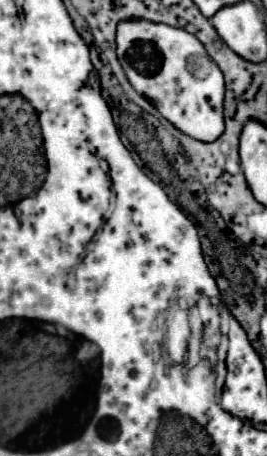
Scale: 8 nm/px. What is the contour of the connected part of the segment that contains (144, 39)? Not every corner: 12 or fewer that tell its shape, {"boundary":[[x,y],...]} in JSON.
{"boundary":[[123,21],[135,91],[203,143],[223,135],[223,73],[197,37]]}

